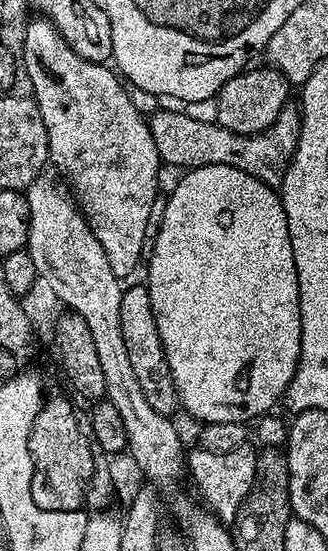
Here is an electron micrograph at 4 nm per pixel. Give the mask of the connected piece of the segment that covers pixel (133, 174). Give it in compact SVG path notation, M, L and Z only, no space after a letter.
M49 22L44 27L29 26L21 49L25 72L31 75L31 84L35 87L34 100L39 105L48 130L50 155L67 176L71 175L70 187L81 201L82 211L106 250L113 270L120 278L126 278L138 266L143 251L145 256L161 223L160 217L154 214L155 207L161 204L161 157L159 147L155 145L155 136L151 133L151 125L131 101L130 91L123 89L124 81L114 71L111 73L106 63L86 60L77 54L54 24Z

